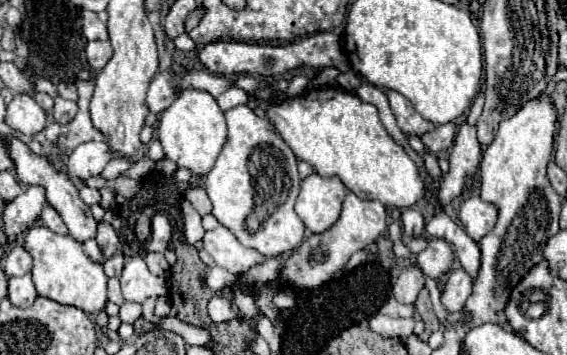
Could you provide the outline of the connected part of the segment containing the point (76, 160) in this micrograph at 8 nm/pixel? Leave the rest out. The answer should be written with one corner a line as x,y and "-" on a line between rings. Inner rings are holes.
89,141
77,145
67,157
67,173
79,179
95,177
111,161
109,145
103,141

